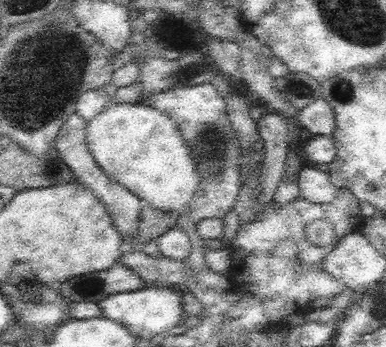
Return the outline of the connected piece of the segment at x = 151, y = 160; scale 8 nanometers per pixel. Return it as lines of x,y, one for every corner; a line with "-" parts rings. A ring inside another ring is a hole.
137,101
136,104
109,103
102,113
90,119
85,142
97,164
110,179
126,187
143,202
161,211
176,211
180,215
189,209
193,195
199,191
199,175
191,159
189,149
175,125
167,115
159,113
149,105

